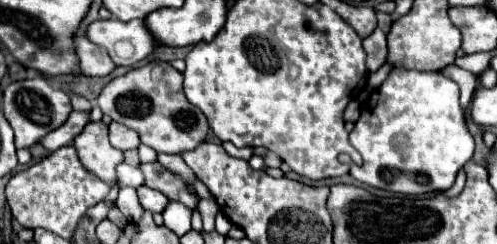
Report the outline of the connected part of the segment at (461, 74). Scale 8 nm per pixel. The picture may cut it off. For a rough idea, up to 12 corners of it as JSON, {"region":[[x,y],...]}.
{"region":[[447,65],[441,73],[461,89],[461,105],[467,109],[477,87],[471,71]]}

